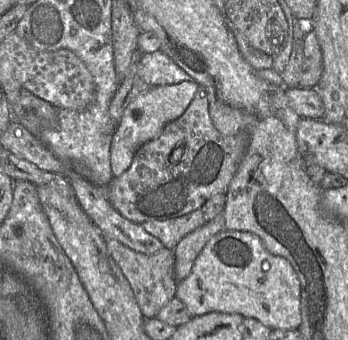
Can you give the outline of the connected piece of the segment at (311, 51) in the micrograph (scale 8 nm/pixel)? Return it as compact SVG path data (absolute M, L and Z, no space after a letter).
M308 29L304 37L299 84L302 88L314 88L323 73L323 56L315 31Z

